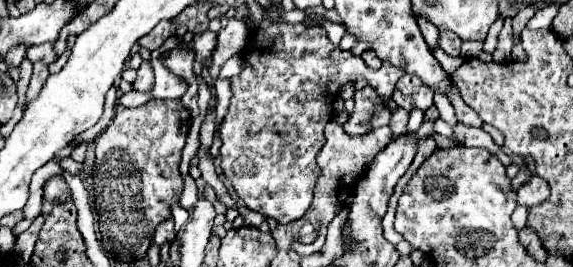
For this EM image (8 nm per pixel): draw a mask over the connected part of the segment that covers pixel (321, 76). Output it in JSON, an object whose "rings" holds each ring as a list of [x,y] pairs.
{"rings":[[[265,17],[259,27],[259,43],[269,43],[269,47],[253,49],[251,53],[247,53],[243,59],[243,71],[231,79],[233,99],[229,113],[221,123],[221,169],[225,179],[233,185],[239,201],[247,209],[273,217],[277,223],[291,223],[305,215],[313,199],[313,187],[319,175],[315,159],[325,143],[323,127],[333,117],[333,93],[339,93],[339,89],[347,81],[363,77],[381,97],[387,99],[389,107],[395,109],[397,105],[393,103],[391,95],[397,82],[403,77],[403,69],[393,67],[391,63],[383,63],[383,67],[377,71],[369,69],[361,57],[353,55],[351,51],[343,51],[339,45],[333,45],[327,39],[323,27],[307,29],[303,23],[269,23],[269,19]]]}

